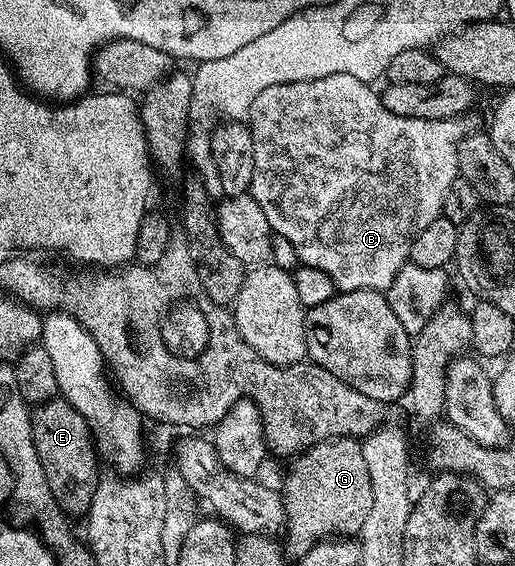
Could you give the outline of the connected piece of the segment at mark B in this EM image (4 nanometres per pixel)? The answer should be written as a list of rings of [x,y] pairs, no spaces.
[[[329,74],[325,78],[313,78],[301,82],[289,82],[269,86],[269,90],[261,90],[257,98],[253,98],[249,127],[253,138],[253,182],[250,196],[265,210],[265,218],[269,218],[269,226],[274,235],[289,238],[293,242],[293,250],[297,250],[299,264],[317,266],[317,270],[325,270],[329,278],[333,278],[336,289],[341,292],[353,290],[373,290],[383,292],[397,276],[403,264],[408,263],[411,254],[411,243],[429,222],[441,215],[445,202],[445,190],[460,179],[457,166],[457,150],[459,143],[472,131],[470,119],[426,120],[425,118],[401,118],[390,113],[382,104],[380,93],[371,84],[353,78],[353,74]]]

